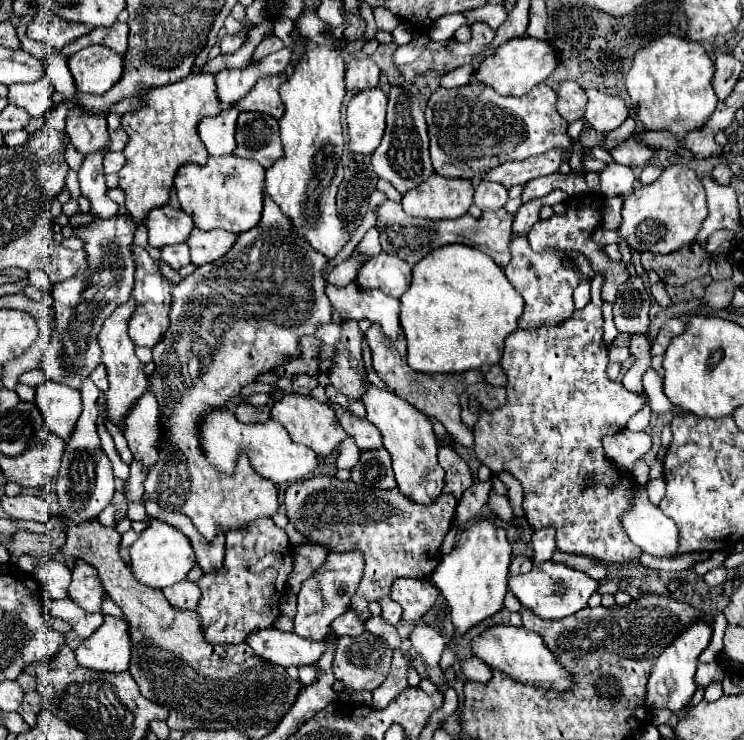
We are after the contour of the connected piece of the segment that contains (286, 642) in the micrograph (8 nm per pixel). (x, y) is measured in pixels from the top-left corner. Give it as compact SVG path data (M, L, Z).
M274 627L258 629L248 635L246 645L262 659L270 663L278 663L282 667L302 667L316 663L322 653L328 649L326 643L314 643L310 639L302 639L294 633L284 633Z

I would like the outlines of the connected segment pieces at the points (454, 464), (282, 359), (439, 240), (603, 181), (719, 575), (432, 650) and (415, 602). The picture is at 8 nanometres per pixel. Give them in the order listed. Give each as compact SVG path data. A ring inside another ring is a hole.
M440 447L438 461L440 461L442 469L446 471L444 493L456 497L456 501L460 503L462 493L474 485L474 477L470 473L470 467L454 449L446 449L446 447Z
M264 193L264 211L260 223L240 233L234 247L218 261L196 267L196 271L172 285L170 327L164 337L154 345L154 373L150 377L150 391L160 407L162 437L158 443L158 461L148 471L144 489L146 497L156 501L162 509L172 509L188 515L194 527L212 541L216 529L238 529L260 515L274 515L278 509L278 489L268 479L262 479L250 465L244 451L238 453L238 463L230 475L218 471L208 463L200 443L200 427L206 413L226 407L232 397L240 397L242 387L256 381L258 375L274 367L298 359L300 339L314 335L324 323L330 323L330 301L324 293L324 271L330 259L312 249L306 239L294 229L290 217Z
M382 201L380 205L374 207L374 217L376 217L376 227L380 231L380 243L382 251L396 255L398 259L406 261L408 265L416 265L424 255L434 251L440 245L448 243L464 243L474 249L484 251L490 255L502 269L510 263L510 241L512 241L512 217L500 209L494 213L482 213L480 219L474 219L472 215L462 215L458 219L448 219L448 221L430 221L430 219L420 219L420 217L408 217L400 203L396 201Z
M610 163L602 173L600 173L600 185L602 193L606 197L616 197L616 195L630 195L634 191L634 173L626 165Z
M718 567L718 569L712 569L712 571L708 571L706 575L704 575L704 581L708 583L708 585L720 585L720 583L724 583L724 579L726 579L726 569L724 567Z
M418 625L412 633L410 633L410 641L412 641L412 649L430 665L436 667L440 661L440 655L444 651L444 637L428 625Z
M396 579L390 597L402 605L404 621L420 621L436 603L438 589L424 579Z

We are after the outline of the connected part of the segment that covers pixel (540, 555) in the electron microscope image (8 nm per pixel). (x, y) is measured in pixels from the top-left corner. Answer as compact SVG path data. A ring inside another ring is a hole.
M546 527L546 529L538 529L532 535L532 545L534 545L534 565L542 563L544 559L550 559L556 551L556 535L554 535L554 527Z

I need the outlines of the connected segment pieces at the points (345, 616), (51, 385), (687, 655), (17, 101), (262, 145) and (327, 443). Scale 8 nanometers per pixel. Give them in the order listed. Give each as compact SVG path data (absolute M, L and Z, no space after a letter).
M348 609L348 611L342 613L338 619L332 621L330 629L332 629L332 633L334 633L336 637L344 637L344 635L354 637L354 635L360 635L360 633L364 631L364 625L362 625L362 621L356 617L356 613L354 613L352 609Z
M44 381L36 387L36 405L48 423L48 429L68 441L82 413L80 391L62 387L54 381Z
M698 621L692 627L688 627L670 647L666 647L666 651L656 659L656 665L648 679L648 695L646 695L648 705L652 705L654 709L670 709L672 713L678 713L684 707L688 707L688 703L696 693L694 675L696 675L698 657L708 647L710 637L712 637L712 629L706 623Z
M44 75L38 83L10 85L8 103L24 107L32 117L42 117L52 107L52 91L54 87L50 87L50 79Z
M240 113L236 123L234 155L254 159L264 169L282 155L278 121L264 113Z
M284 393L270 411L272 419L282 423L284 429L290 433L296 443L302 443L306 447L312 447L318 455L330 455L344 439L346 431L336 419L336 413L330 405L316 401L312 395L298 395L298 393Z

